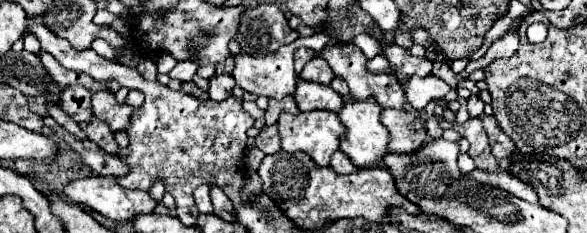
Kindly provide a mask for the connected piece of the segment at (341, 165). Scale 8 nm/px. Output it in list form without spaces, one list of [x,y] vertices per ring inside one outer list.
[[[336,151],[336,153],[332,155],[330,167],[332,167],[334,171],[338,171],[340,175],[350,175],[350,173],[356,173],[356,171],[358,171],[358,167],[352,165],[352,161],[348,159],[348,155],[344,155],[342,151]]]

